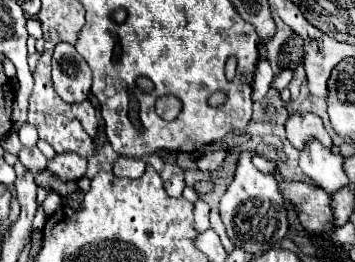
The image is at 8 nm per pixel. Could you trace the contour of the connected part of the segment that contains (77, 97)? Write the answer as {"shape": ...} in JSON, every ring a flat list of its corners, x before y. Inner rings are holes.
{"shape":[[58,44,52,56,52,80,58,96,68,104,88,100,92,72,72,44]]}

